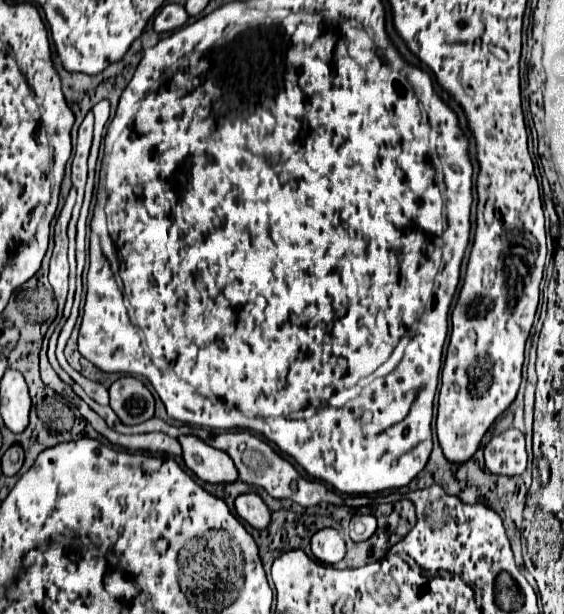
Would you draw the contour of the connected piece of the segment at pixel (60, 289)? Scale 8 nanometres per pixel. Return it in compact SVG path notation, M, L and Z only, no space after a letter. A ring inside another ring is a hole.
M74 188L70 190L66 202L64 202L64 208L58 216L58 224L54 228L54 252L52 252L52 260L50 260L50 284L54 288L54 296L56 296L56 302L58 302L58 308L64 308L64 302L66 302L66 294L68 294L68 258L66 258L66 252L68 252L68 236L66 236L66 226L70 222L70 214L72 214L72 208L74 208L74 202L76 202L76 192Z

